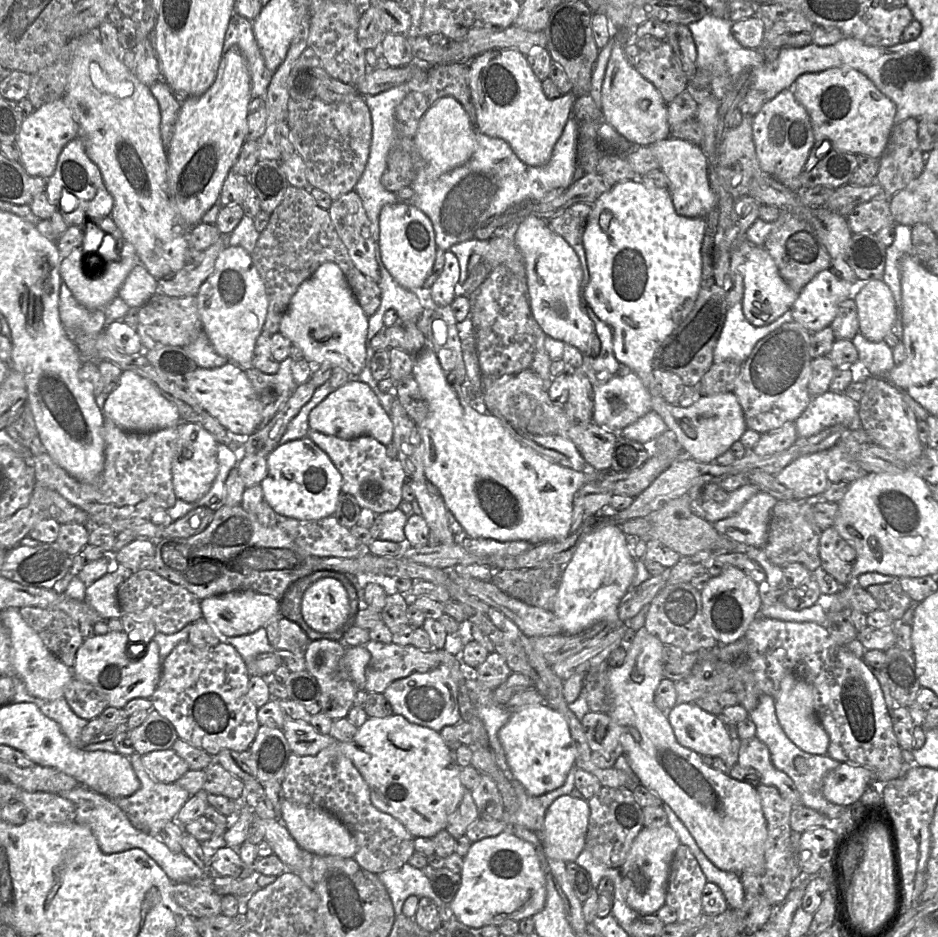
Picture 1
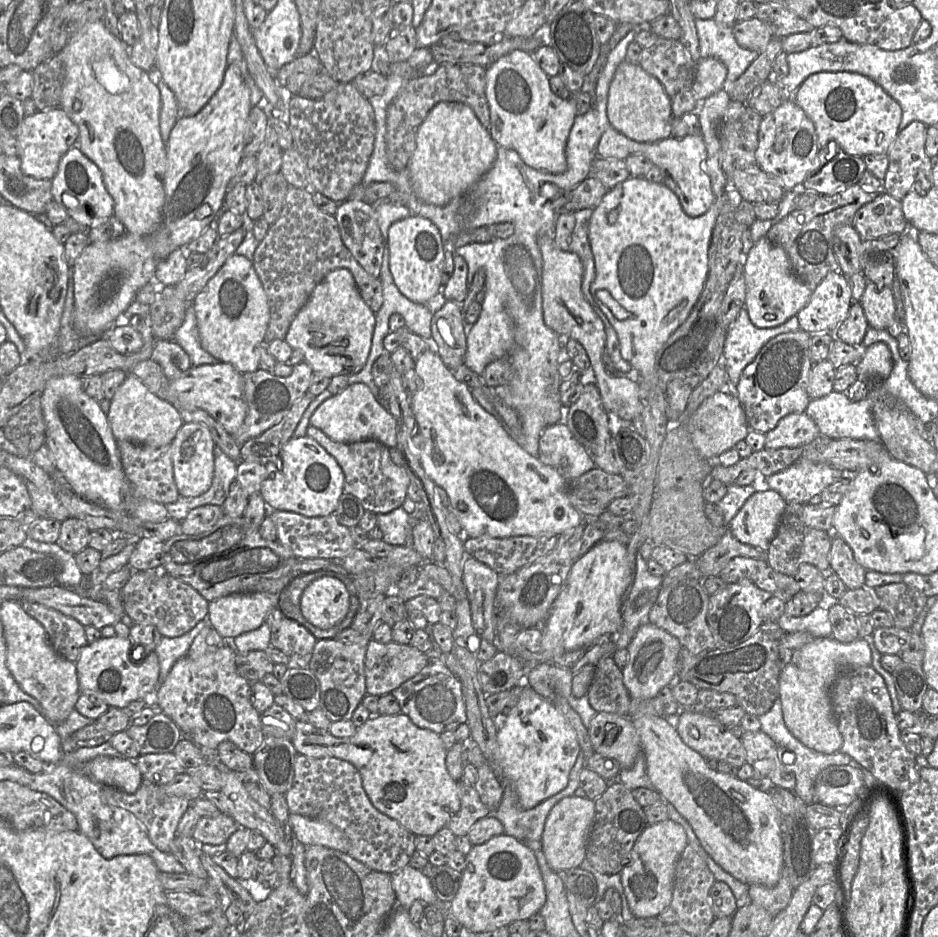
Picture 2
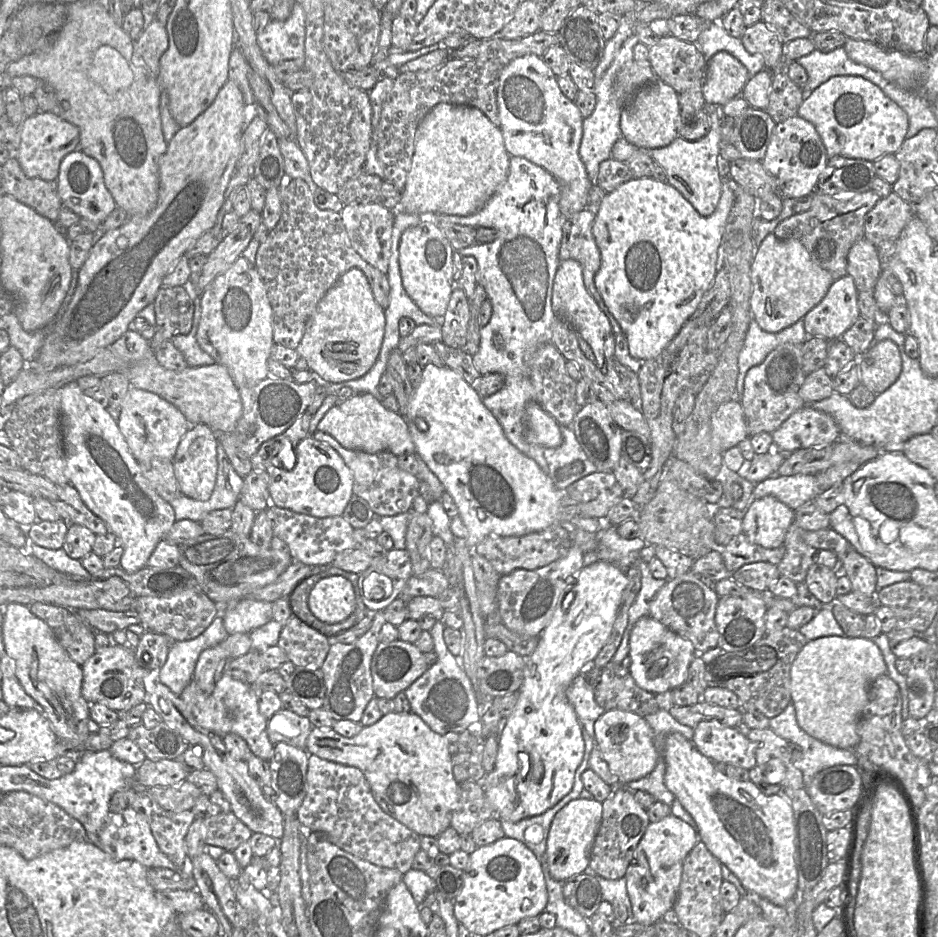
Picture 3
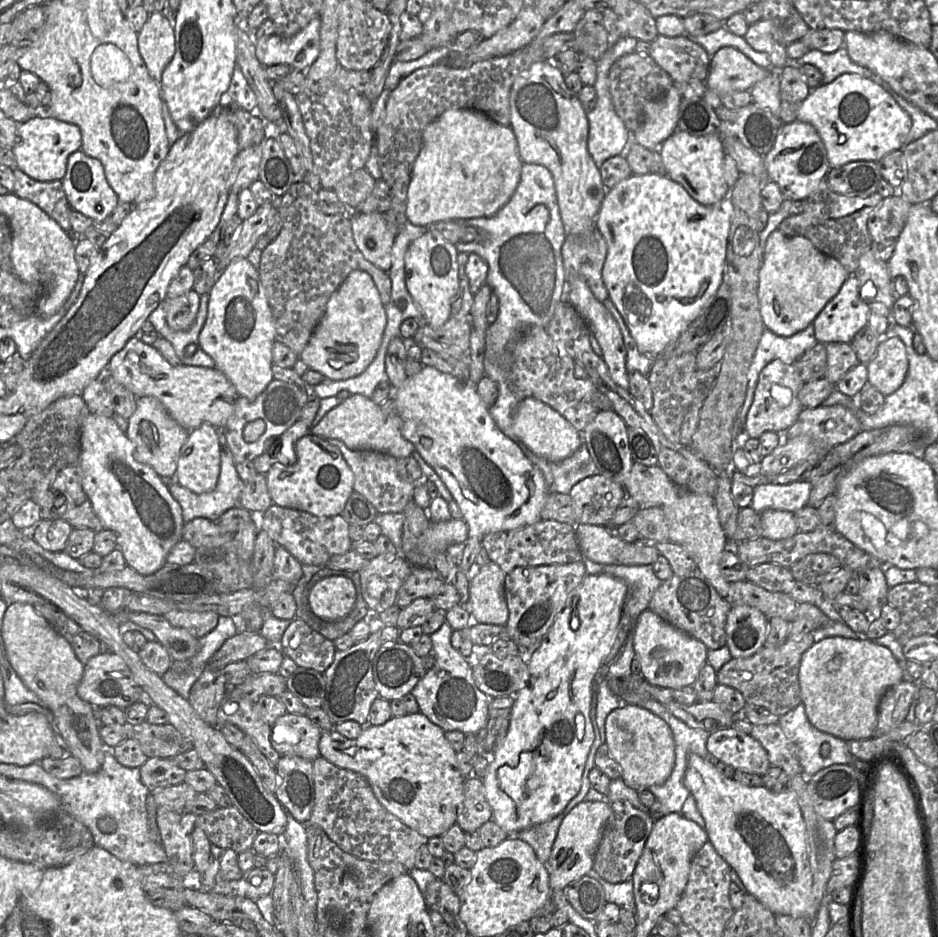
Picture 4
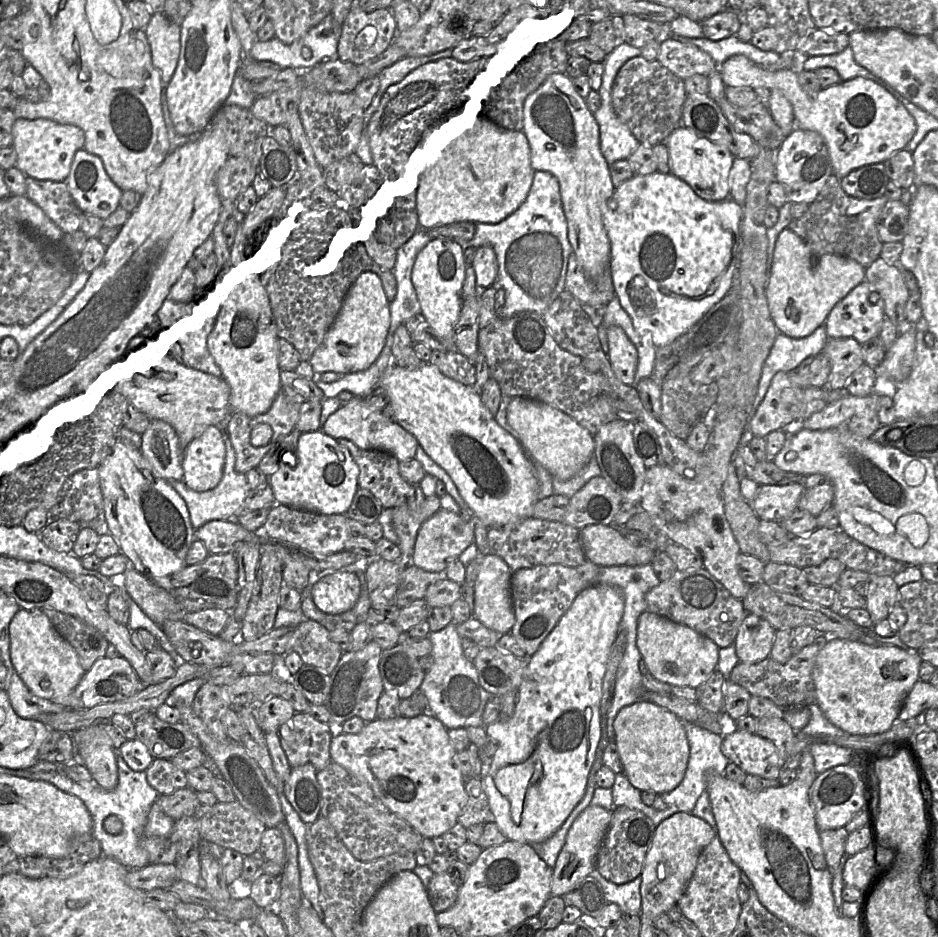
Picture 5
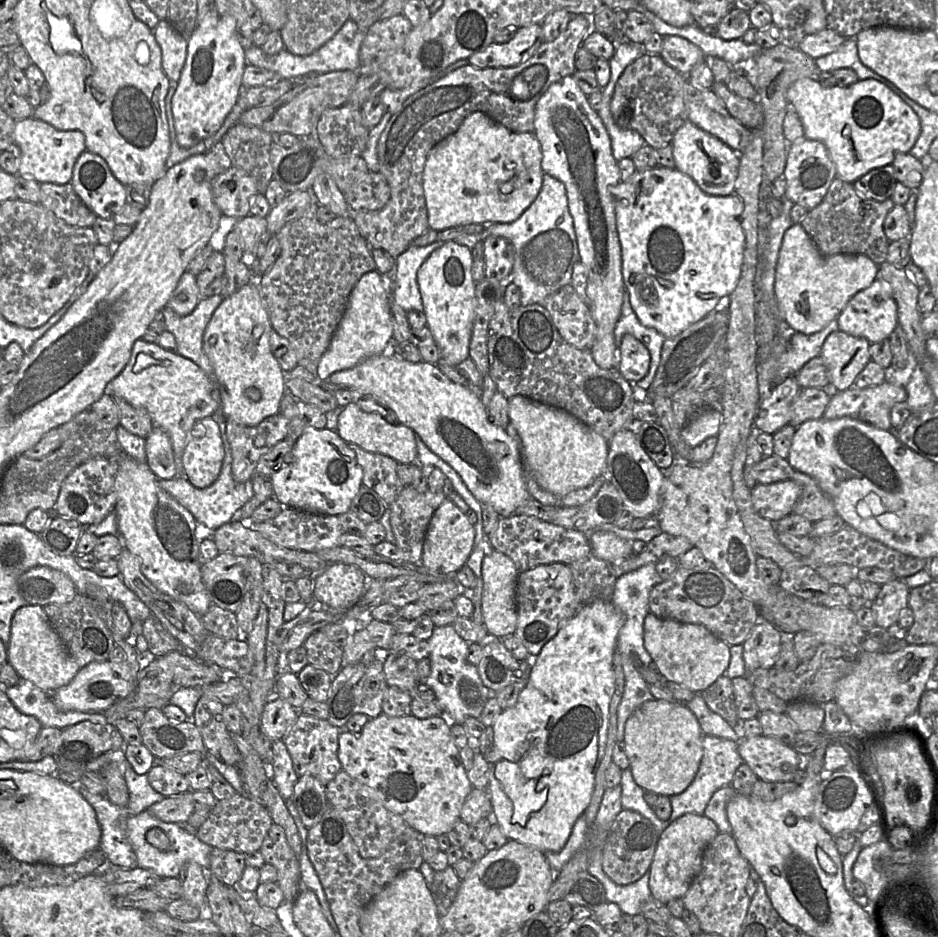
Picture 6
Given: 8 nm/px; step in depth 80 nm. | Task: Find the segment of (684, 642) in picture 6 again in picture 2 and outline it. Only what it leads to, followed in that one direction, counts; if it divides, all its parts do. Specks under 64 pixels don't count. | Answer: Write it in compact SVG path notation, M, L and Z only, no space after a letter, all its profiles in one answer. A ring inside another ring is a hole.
M649 622L641 625L629 642L628 662L622 668L623 682L631 697L653 698L662 688L671 686L678 678L681 648L680 641L665 630Z

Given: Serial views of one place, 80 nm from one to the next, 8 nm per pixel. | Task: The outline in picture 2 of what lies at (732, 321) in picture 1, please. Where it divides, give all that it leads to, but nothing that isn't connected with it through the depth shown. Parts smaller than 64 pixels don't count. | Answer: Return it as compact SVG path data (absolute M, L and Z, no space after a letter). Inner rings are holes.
M742 308L726 331L722 357L723 365L728 373L728 385L725 390L720 391L728 391L731 395L737 396L736 386L741 373L744 368L755 359L761 348L773 337L782 333L794 332L798 329L800 329L800 325L797 316L790 317L783 324L776 327L758 328L750 320L747 310Z

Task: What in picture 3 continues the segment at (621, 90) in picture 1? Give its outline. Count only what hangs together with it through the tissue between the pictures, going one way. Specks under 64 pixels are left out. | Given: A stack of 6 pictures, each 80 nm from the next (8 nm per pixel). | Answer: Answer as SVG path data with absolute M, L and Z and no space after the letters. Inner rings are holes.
M656 78L638 90L631 101L622 107L620 128L623 137L640 148L658 148L668 145L677 136L679 114L678 93L668 84Z

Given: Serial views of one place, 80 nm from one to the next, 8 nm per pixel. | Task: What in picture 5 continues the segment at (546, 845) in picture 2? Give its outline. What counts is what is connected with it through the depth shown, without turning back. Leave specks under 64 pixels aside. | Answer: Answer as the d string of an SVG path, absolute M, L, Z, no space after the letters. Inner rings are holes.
M589 805L574 820L569 828L565 843L552 868L551 896L563 896L588 876L595 868L598 850L603 841L612 817L612 811L601 806Z

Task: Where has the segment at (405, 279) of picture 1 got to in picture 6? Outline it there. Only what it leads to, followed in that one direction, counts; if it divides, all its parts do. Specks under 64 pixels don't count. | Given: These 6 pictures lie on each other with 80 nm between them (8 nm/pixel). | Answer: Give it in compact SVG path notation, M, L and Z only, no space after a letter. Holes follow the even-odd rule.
M448 241L433 251L417 271L417 284L426 316L426 326L441 358L451 366L469 358L476 292L472 266L472 250L458 245L455 241Z

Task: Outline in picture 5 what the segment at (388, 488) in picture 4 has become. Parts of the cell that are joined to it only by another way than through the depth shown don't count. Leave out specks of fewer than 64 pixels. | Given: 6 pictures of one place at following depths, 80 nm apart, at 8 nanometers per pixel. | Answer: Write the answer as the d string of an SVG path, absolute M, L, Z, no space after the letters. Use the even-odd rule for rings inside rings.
M346 439L336 441L348 449L359 468L359 488L370 491L384 509L405 503L412 484L400 476L396 458L381 451L362 450Z

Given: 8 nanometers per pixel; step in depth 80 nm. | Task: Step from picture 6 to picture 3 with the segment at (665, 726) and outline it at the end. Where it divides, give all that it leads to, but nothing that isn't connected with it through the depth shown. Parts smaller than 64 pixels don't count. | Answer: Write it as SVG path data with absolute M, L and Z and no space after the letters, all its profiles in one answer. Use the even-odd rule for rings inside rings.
M613 709L605 711L594 724L595 746L599 747L619 782L626 785L649 775L661 759L659 741L643 716Z

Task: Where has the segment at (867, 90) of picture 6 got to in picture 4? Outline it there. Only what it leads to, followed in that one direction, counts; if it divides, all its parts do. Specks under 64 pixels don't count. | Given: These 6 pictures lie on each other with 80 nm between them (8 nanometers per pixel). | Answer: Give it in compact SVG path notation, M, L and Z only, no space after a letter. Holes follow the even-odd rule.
M723 47L711 57L710 69L705 80L705 85L708 90L723 97L732 92L749 91L756 83L763 80L771 71L779 72L780 70L762 68L752 62L739 50L733 47ZM854 73L842 74L832 82L815 88L800 104L797 120L816 129L825 146L831 168L852 161L878 162L887 154L902 150L912 127L910 116L887 91L875 82Z

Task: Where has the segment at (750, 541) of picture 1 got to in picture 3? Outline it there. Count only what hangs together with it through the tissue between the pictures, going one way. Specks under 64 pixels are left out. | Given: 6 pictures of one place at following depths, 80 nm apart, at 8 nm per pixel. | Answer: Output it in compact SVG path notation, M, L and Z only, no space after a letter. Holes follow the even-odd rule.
M772 496L752 501L744 512L742 534L768 549L783 546L786 533L795 521L795 511Z

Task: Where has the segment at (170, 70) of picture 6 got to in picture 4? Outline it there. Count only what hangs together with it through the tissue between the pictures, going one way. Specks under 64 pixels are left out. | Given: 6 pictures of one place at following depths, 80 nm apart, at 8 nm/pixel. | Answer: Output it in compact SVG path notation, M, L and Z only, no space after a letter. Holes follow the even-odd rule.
M160 12L150 14L138 32L138 49L150 75L161 84L162 73L176 51L174 25Z

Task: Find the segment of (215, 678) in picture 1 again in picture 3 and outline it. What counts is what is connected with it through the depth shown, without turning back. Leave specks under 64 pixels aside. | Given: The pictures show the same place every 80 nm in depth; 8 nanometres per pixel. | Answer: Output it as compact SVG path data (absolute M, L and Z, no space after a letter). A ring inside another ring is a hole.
M223 674L216 683L211 694L205 694L192 680L179 695L180 699L191 711L196 722L221 737L228 733L241 736L248 744L250 751L256 756L269 761L274 754L274 745L267 734L267 718L258 708L258 694L250 684Z

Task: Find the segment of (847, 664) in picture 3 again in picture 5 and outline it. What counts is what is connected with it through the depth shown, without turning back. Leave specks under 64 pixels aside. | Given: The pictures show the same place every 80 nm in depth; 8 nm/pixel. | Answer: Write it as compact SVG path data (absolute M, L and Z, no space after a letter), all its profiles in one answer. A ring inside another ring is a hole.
M840 638L827 640L813 670L816 704L832 724L849 734L885 732L898 721L905 698L919 681L922 662L918 649L872 646Z

